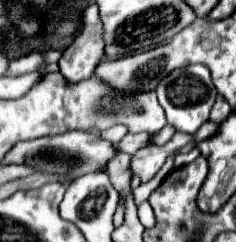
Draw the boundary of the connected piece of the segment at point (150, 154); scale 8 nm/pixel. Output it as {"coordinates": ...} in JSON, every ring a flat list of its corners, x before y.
{"coordinates":[[207,121,201,125,199,133,187,135,187,133,175,133,171,141,167,141,165,145,149,145,139,149,133,159,131,159,131,169,133,173,140,177,142,184,147,183,165,163,165,159,169,155,175,155,181,147,185,147,187,143,201,143,205,139,211,139,215,133,219,131,219,125]]}

